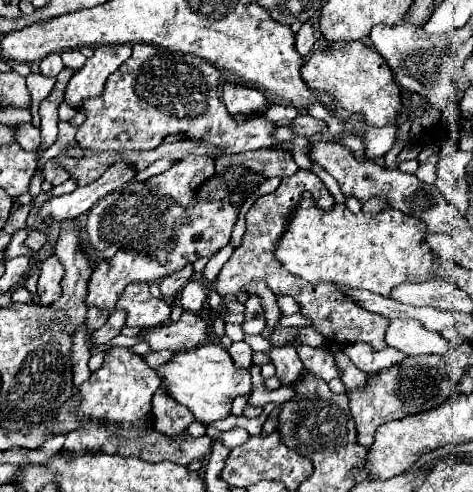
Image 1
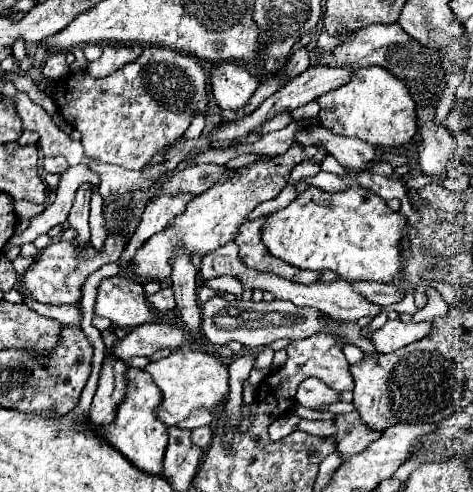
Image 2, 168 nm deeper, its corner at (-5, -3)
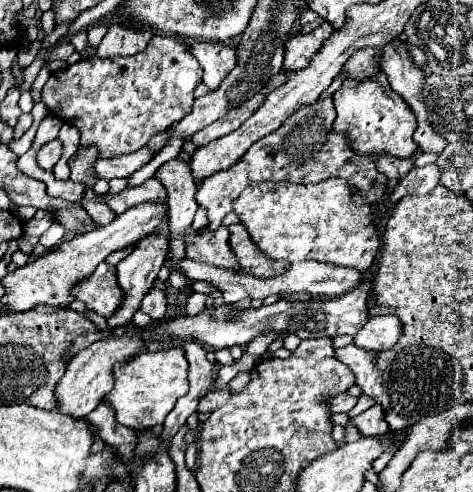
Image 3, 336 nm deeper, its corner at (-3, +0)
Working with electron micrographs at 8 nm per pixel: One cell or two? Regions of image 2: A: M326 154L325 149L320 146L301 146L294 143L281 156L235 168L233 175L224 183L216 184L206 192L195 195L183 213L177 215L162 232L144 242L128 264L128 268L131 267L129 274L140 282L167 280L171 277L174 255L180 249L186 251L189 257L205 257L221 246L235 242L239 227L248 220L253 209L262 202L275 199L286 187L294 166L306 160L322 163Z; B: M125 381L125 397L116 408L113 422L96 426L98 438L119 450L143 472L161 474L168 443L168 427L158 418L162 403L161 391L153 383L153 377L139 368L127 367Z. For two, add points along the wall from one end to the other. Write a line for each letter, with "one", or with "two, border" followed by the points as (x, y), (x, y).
A: one
B: one

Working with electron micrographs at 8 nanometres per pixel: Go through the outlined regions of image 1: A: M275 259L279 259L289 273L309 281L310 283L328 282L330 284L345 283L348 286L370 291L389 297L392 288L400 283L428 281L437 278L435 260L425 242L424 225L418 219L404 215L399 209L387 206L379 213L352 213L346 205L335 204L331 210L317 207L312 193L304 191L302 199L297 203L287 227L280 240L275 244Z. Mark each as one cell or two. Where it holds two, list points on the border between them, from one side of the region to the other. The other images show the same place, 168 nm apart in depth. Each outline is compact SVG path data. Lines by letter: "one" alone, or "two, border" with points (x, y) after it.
A: one

